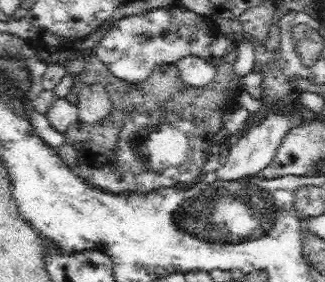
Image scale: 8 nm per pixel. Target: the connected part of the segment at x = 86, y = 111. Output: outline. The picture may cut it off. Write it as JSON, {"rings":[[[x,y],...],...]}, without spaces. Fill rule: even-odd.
{"rings":[[[102,84],[85,85],[78,91],[78,119],[80,123],[101,123],[112,108],[106,87]]]}

